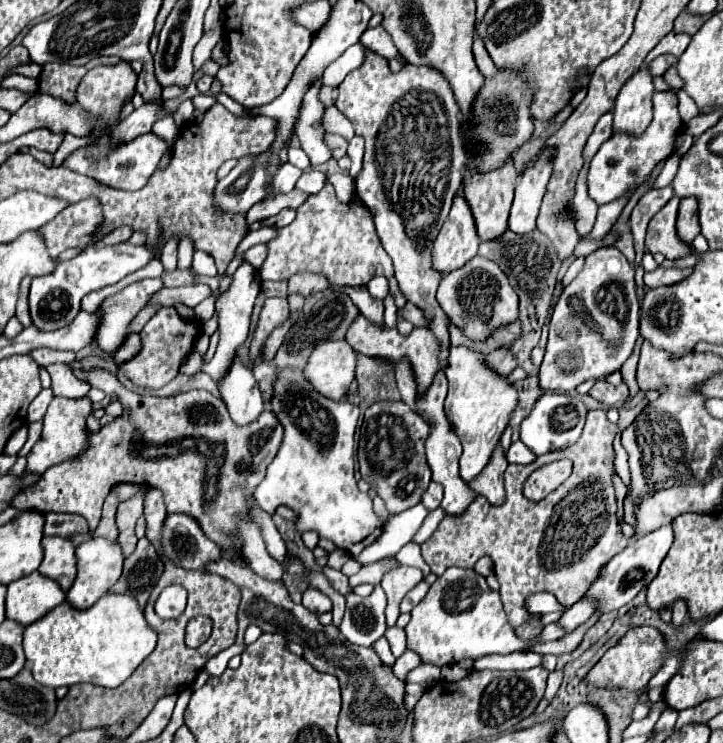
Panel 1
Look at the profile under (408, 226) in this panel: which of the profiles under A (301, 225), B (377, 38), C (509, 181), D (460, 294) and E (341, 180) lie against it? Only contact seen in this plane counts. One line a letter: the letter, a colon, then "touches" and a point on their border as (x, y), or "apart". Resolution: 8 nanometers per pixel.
A: touches (376, 234)
B: touches (378, 54)
C: touches (463, 177)
D: touches (438, 302)
E: touches (354, 189)

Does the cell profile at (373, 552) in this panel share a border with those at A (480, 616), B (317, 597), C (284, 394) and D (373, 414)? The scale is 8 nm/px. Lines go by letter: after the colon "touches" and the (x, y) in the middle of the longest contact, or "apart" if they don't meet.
A: apart
B: apart
C: touches (376, 539)
D: touches (406, 509)

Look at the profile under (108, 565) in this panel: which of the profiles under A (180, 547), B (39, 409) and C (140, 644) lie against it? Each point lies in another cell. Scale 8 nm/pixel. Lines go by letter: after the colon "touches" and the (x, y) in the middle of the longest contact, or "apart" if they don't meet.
A: apart
B: apart
C: touches (85, 608)

